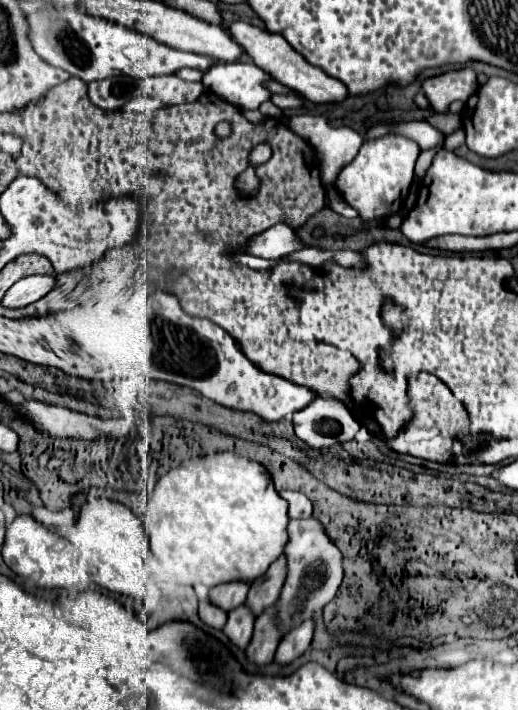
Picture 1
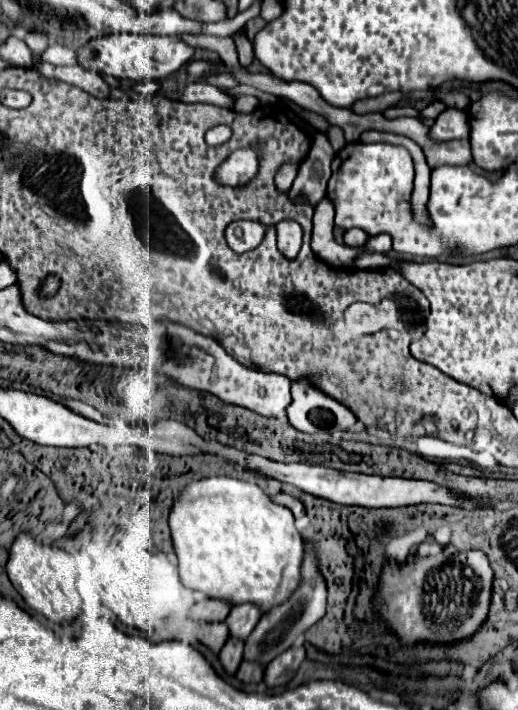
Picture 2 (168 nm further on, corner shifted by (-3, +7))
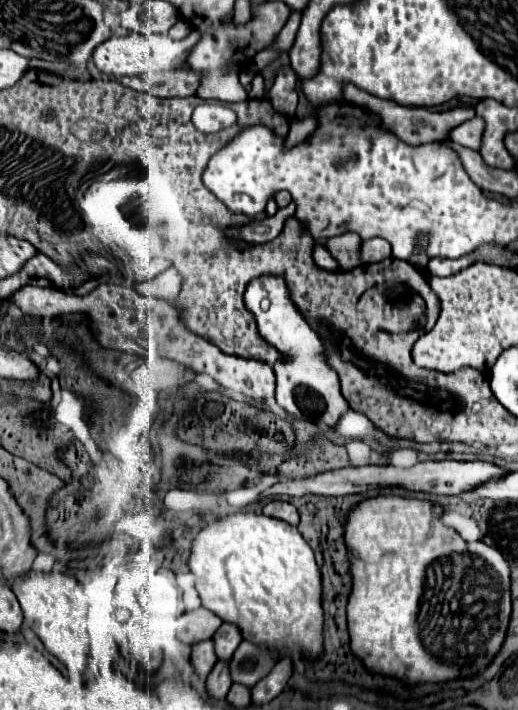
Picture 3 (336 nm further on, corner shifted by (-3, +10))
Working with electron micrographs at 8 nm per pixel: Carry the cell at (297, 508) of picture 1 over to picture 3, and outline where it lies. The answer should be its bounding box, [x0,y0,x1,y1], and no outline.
[262,500,298,526]

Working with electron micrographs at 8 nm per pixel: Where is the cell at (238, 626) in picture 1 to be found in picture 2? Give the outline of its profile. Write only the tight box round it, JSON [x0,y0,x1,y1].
[220,637,244,673]

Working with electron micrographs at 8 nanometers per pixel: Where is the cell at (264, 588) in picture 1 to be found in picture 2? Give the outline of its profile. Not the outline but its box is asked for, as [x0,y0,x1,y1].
[226,603,262,639]

